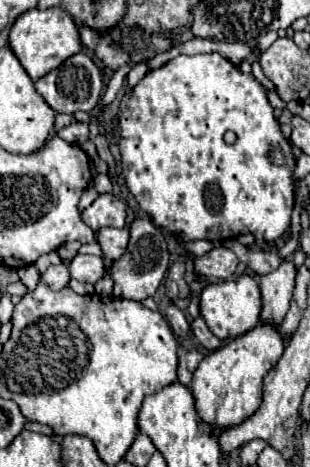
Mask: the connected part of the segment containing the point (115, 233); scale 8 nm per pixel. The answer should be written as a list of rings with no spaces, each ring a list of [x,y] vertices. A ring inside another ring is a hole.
[[[100,228],[96,232],[96,240],[104,252],[104,258],[110,258],[110,260],[118,260],[124,254],[124,250],[128,246],[128,238],[130,238],[128,228],[122,228],[122,230]]]

